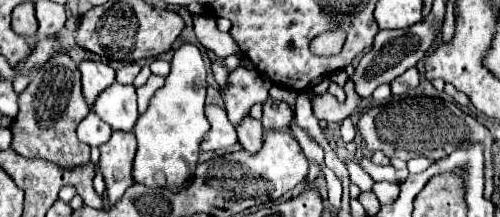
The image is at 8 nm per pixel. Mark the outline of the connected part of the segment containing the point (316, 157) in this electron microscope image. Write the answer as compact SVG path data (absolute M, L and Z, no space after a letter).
M291 122L291 132L293 132L293 136L297 138L297 142L301 144L301 148L303 148L303 152L305 152L309 164L313 166L313 168L309 170L309 174L307 174L307 180L305 180L307 186L311 186L311 184L315 182L315 178L319 176L319 172L321 172L321 164L323 164L323 148L317 146L303 130L299 130L299 128L295 126L295 122Z

